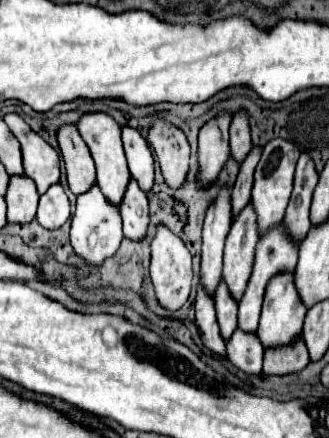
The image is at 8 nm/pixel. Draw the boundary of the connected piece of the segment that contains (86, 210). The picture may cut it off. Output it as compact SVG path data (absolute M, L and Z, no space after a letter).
M93 183L93 189L89 189L89 193L77 197L77 209L75 209L73 223L71 223L73 251L77 255L81 255L85 259L85 263L101 265L107 257L111 257L119 249L121 239L123 239L123 231L121 231L119 209L117 209L117 205L109 205L109 201L105 201L101 189L97 189L97 183Z

